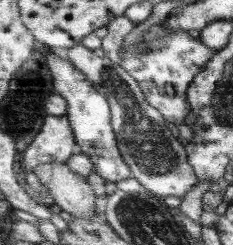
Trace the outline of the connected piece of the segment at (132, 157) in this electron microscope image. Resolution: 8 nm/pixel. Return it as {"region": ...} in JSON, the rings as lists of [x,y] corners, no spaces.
{"region":[[[84,44],[65,52],[66,56],[85,72],[90,81],[103,87],[105,95],[112,103],[112,122],[120,140],[120,148],[126,163],[132,168],[136,178],[149,192],[159,196],[184,197],[200,182],[195,167],[189,163],[189,153],[185,141],[173,135],[166,117],[161,110],[147,100],[139,81],[121,64],[99,57]]]}

